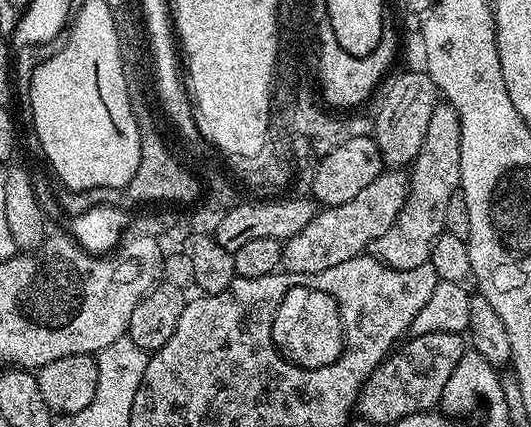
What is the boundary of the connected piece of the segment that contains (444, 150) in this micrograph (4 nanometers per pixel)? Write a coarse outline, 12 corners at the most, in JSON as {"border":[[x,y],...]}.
{"border":[[435,106],[397,223],[370,252],[428,264],[460,192],[461,123]]}

